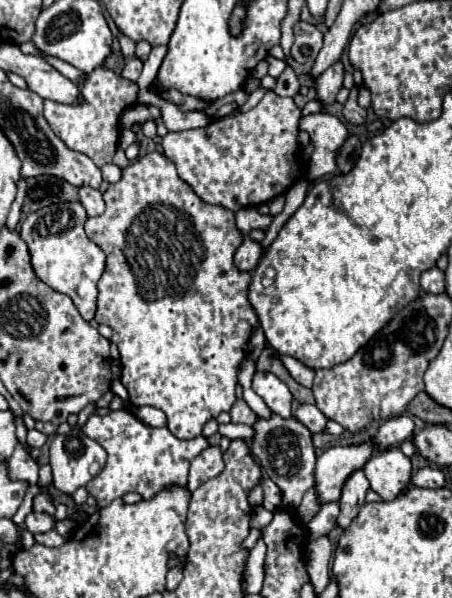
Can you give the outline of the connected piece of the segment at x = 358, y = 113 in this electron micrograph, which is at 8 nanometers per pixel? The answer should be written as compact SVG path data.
M353 87L351 95L349 95L349 101L343 107L343 117L349 123L365 123L365 115L367 115L367 111L357 105L357 87Z

